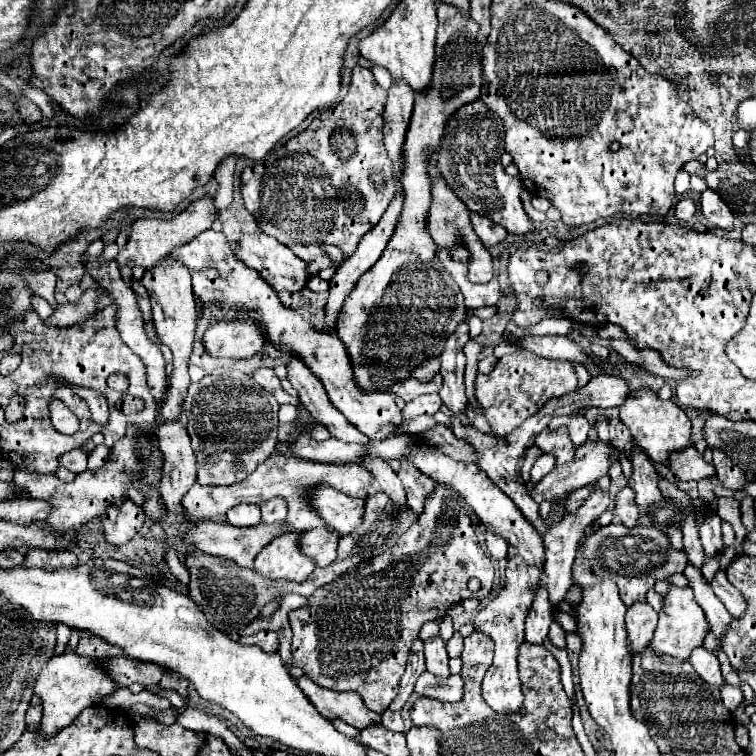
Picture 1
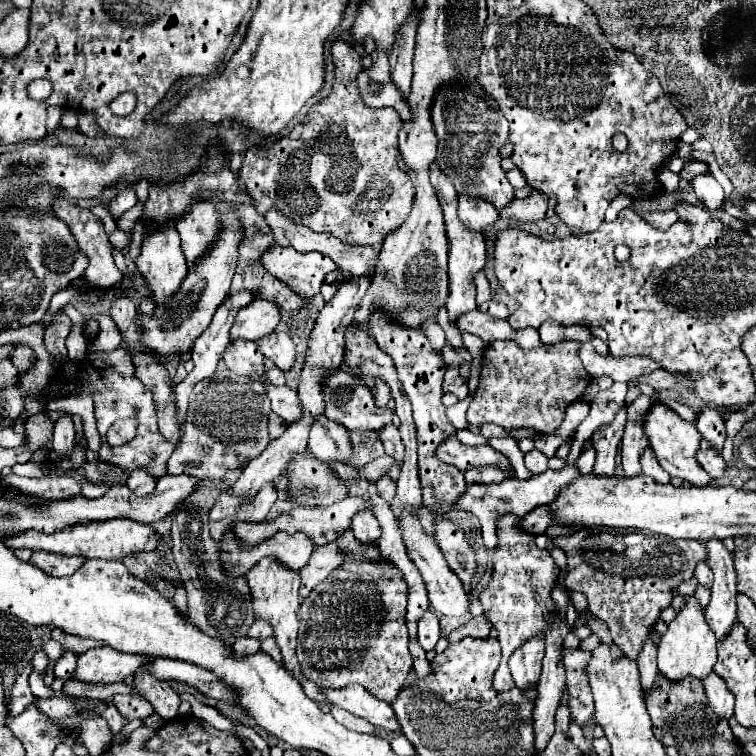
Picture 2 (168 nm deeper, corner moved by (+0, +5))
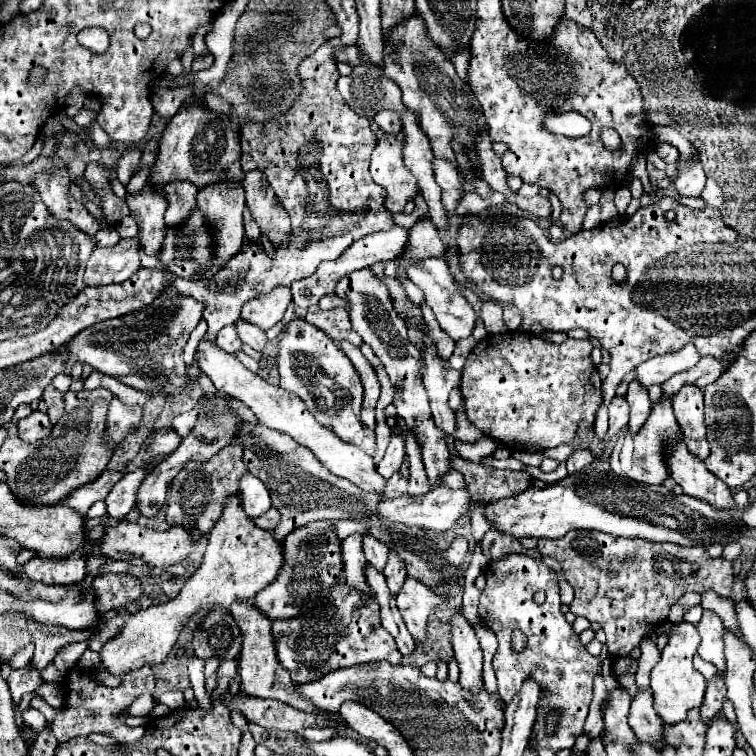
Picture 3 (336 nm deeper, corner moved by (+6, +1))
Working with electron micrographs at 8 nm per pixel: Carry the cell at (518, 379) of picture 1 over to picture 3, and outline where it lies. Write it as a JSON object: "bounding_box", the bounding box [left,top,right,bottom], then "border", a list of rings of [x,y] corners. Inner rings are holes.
{"bounding_box":[460,332,602,452],"border":[[[506,332],[506,334],[494,334],[494,336],[486,336],[484,340],[480,340],[474,350],[468,354],[466,358],[466,364],[462,368],[462,382],[460,382],[460,392],[462,392],[462,398],[464,398],[464,408],[466,408],[466,416],[468,420],[486,436],[494,438],[496,442],[500,442],[502,446],[506,448],[512,448],[512,450],[528,450],[528,452],[542,452],[546,448],[556,448],[560,444],[578,444],[580,450],[586,450],[586,446],[590,446],[590,438],[594,436],[594,422],[596,422],[596,412],[598,408],[602,406],[602,378],[590,358],[590,352],[592,352],[592,342],[590,340],[574,340],[574,338],[568,338],[566,342],[562,344],[552,344],[536,334],[530,334],[530,332]]]}

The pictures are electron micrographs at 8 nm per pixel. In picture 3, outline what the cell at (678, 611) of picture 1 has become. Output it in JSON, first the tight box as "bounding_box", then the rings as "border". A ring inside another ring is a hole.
{"bounding_box":[650,624,706,724],"border":[[[678,624],[672,632],[672,636],[668,638],[666,648],[662,650],[662,660],[652,668],[650,674],[650,688],[654,694],[654,710],[656,714],[662,718],[664,724],[678,724],[688,716],[688,710],[698,708],[702,704],[704,692],[706,692],[706,680],[704,676],[694,670],[692,666],[692,656],[698,650],[698,632],[692,624]]]}

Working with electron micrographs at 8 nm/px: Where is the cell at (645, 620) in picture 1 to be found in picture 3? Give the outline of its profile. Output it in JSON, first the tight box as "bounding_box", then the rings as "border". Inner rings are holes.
{"bounding_box":[628,690,666,752],"border":[[[640,690],[636,698],[632,700],[630,712],[628,712],[628,724],[632,726],[638,742],[652,744],[658,752],[662,752],[662,748],[666,746],[664,732],[662,732],[662,720],[654,712],[650,690]]]}

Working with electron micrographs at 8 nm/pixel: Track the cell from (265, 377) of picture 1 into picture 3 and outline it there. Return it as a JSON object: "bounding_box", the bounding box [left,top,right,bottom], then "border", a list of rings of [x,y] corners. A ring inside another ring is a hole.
{"bounding_box":[216,326,242,354],"border":[[[224,326],[218,334],[216,334],[216,344],[222,348],[222,350],[226,350],[226,352],[230,352],[230,354],[234,354],[236,350],[240,350],[242,348],[242,342],[240,342],[240,338],[238,338],[238,332],[236,332],[236,326]]]}

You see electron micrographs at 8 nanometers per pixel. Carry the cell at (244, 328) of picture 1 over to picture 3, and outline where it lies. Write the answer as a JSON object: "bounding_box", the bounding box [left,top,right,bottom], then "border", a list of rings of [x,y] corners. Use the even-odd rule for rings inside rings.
{"bounding_box":[242,286,292,330],"border":[[[276,286],[272,292],[252,298],[242,308],[242,318],[256,324],[262,330],[270,330],[284,318],[288,304],[292,302],[290,288]]]}

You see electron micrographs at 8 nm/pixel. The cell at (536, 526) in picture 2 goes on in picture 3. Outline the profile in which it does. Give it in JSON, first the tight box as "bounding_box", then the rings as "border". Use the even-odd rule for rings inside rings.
{"bounding_box":[480,530,524,562],"border":[[[488,530],[482,540],[480,540],[480,548],[482,554],[490,560],[490,562],[498,562],[498,558],[504,558],[506,554],[518,554],[524,552],[524,548],[520,546],[518,538],[502,534],[498,530]]]}

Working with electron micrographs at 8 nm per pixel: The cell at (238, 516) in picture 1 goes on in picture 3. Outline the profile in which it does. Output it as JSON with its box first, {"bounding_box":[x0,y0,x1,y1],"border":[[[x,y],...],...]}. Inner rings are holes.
{"bounding_box":[238,474,272,516],"border":[[[244,474],[240,478],[238,494],[242,494],[242,510],[246,510],[248,516],[260,516],[272,506],[266,486],[252,474]]]}

